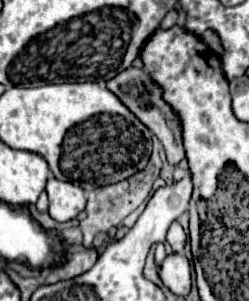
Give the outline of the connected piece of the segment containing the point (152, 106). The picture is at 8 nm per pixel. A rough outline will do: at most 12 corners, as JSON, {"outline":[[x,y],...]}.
{"outline":[[140,68],[106,86],[162,142],[170,164],[186,158],[180,122]]}

